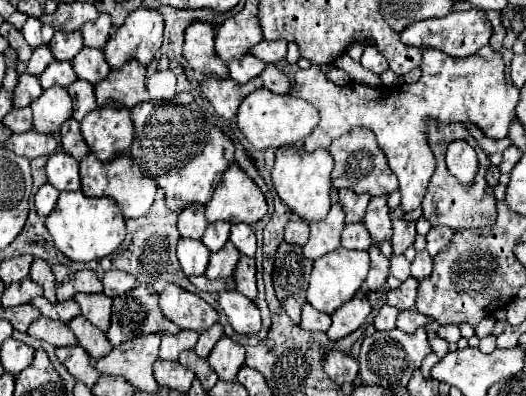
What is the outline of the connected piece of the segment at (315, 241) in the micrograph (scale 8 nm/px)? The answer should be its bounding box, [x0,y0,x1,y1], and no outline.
[303,203,345,261]

